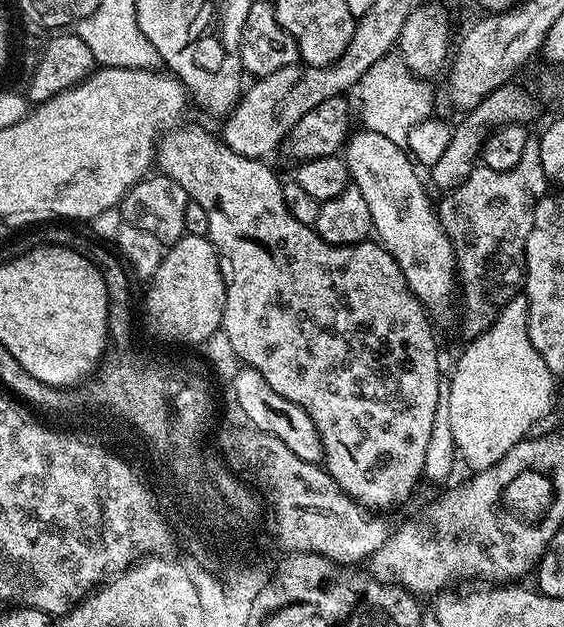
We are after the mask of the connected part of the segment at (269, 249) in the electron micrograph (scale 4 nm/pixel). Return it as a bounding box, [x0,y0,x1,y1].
[158,124,442,511]

